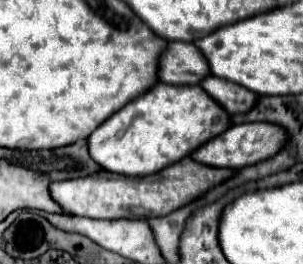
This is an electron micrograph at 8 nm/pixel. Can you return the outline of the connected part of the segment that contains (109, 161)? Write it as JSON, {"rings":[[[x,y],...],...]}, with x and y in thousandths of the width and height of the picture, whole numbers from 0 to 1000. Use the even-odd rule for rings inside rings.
{"rings":[[[515,314],[469,367],[436,375],[363,436],[297,519],[297,595],[350,648],[403,663],[495,663],[627,587],[647,557],[726,511],[759,473],[759,436],[653,322]]]}

